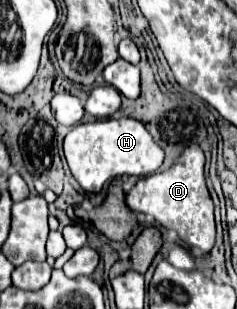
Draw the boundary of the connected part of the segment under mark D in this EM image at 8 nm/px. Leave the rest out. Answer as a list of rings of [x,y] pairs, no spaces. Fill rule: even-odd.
[[[198,144],[188,146],[180,160],[166,172],[156,172],[138,180],[138,184],[126,194],[126,204],[132,212],[150,214],[164,228],[176,230],[186,246],[200,248],[202,252],[212,250],[216,238],[214,204],[204,180],[204,152]]]

